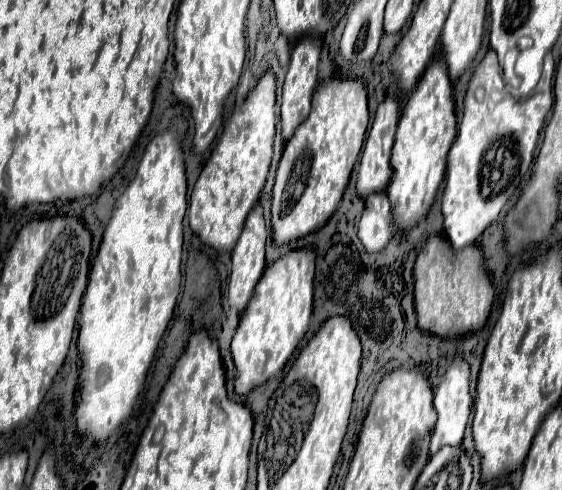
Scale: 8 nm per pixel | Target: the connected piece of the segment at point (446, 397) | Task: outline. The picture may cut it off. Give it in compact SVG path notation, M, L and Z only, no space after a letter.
M456 357L452 361L452 365L448 367L448 371L444 373L438 387L434 389L434 409L438 413L438 421L436 421L436 427L434 427L434 433L432 433L432 441L430 441L430 453L432 455L444 445L460 445L462 443L462 435L464 435L464 429L466 429L466 423L468 423L470 407L472 407L470 367L462 357Z

